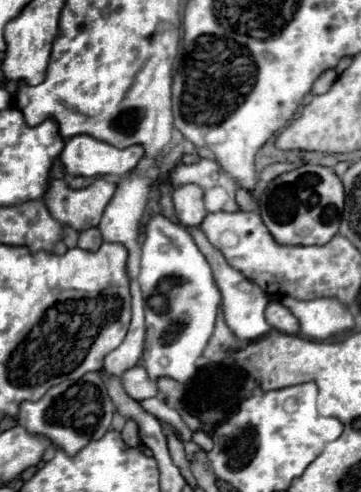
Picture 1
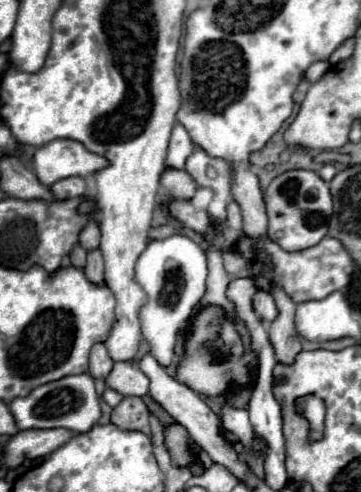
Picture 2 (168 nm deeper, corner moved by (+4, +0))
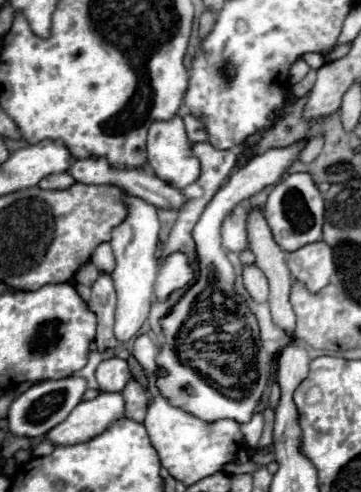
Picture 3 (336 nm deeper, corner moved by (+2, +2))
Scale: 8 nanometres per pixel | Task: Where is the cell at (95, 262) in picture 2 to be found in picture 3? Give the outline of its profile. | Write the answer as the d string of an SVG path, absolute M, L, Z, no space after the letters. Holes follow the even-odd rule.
M101 271L97 281L91 287L91 309L97 315L97 337L95 345L99 353L107 349L119 347L117 339L113 337L113 313L115 313L115 287L109 273Z

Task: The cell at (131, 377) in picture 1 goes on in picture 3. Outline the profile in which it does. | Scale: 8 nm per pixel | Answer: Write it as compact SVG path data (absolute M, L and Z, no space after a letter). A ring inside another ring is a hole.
M111 357L97 367L97 383L99 383L101 391L121 393L131 379L133 379L133 375L131 375L131 369L125 359Z

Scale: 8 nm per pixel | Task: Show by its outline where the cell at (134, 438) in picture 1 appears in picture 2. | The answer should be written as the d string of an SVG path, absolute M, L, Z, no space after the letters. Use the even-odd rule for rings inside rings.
M123 397L123 401L111 413L111 423L117 425L119 429L143 431L145 435L151 433L149 411L141 397Z

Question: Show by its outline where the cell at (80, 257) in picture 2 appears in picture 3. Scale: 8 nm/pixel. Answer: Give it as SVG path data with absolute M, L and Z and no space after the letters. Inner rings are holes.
M87 261L87 263L83 263L83 265L79 267L79 271L75 273L75 281L81 283L81 285L91 285L91 283L97 279L97 273L99 273L99 269L97 269L91 261Z

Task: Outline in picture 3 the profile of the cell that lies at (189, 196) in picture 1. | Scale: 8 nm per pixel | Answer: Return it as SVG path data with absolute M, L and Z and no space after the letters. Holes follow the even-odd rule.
M179 115L171 121L157 121L151 125L147 137L147 159L155 175L177 189L185 189L187 185L195 183L199 177L199 161L191 153L191 143L187 141L185 127Z

